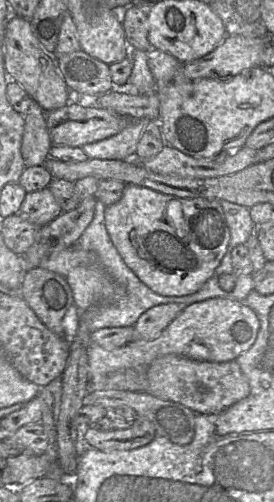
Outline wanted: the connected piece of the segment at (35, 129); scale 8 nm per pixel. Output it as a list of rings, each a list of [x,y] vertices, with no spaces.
[[[32,100],[24,115],[21,156],[26,167],[42,166],[52,146],[46,127],[45,112]]]

